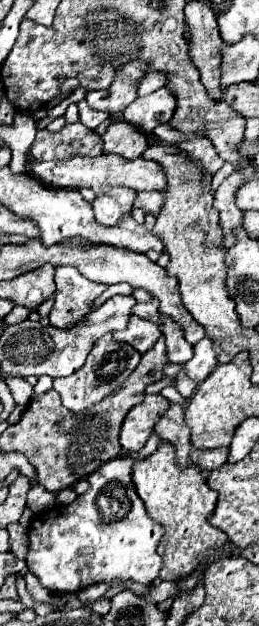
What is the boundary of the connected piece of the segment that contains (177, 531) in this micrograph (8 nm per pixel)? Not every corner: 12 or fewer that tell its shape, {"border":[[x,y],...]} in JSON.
{"border":[[161,442],[135,464],[147,514],[165,530],[161,580],[177,582],[229,544],[197,466]]}

